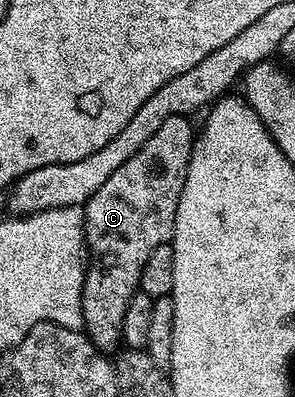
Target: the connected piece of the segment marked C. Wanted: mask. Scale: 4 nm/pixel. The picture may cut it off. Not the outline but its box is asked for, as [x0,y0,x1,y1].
[82,116,194,353]

